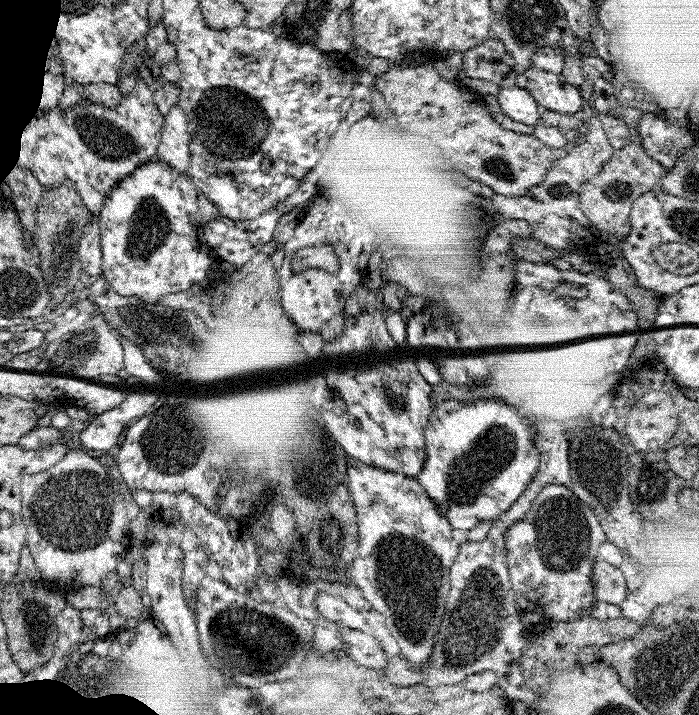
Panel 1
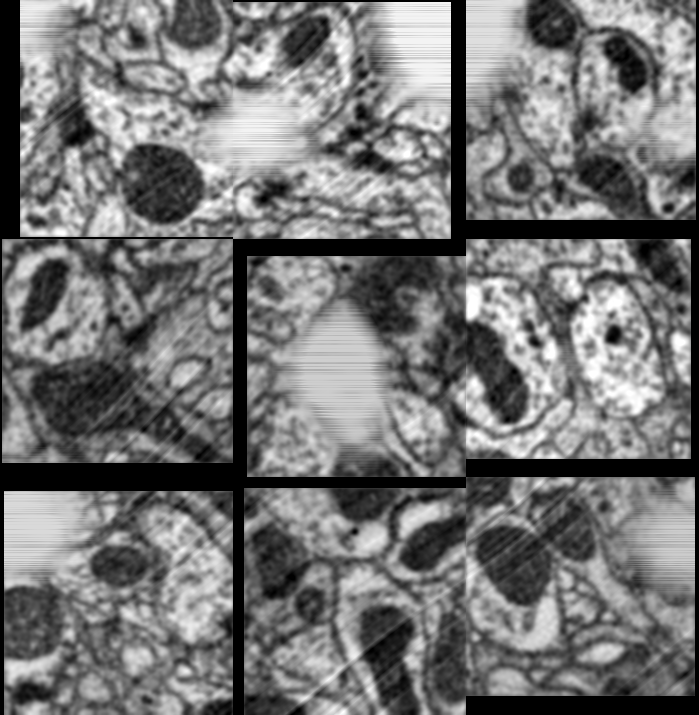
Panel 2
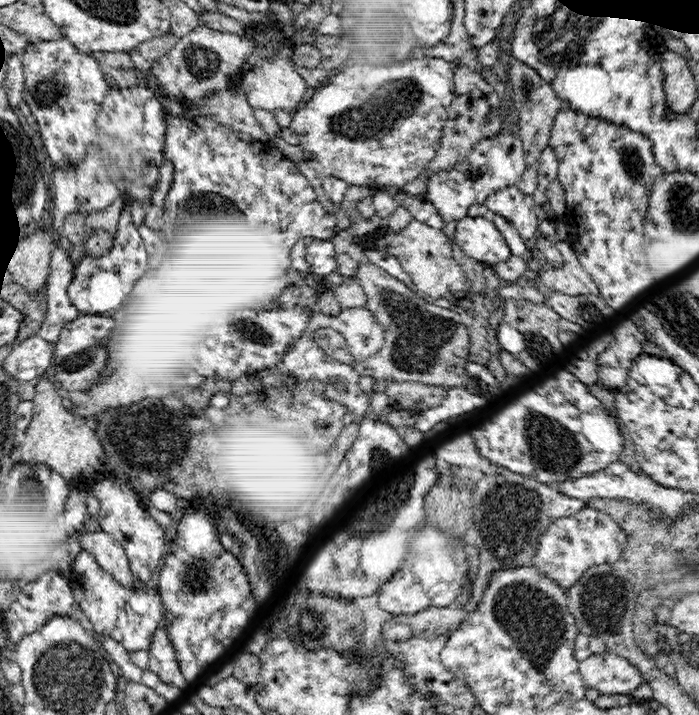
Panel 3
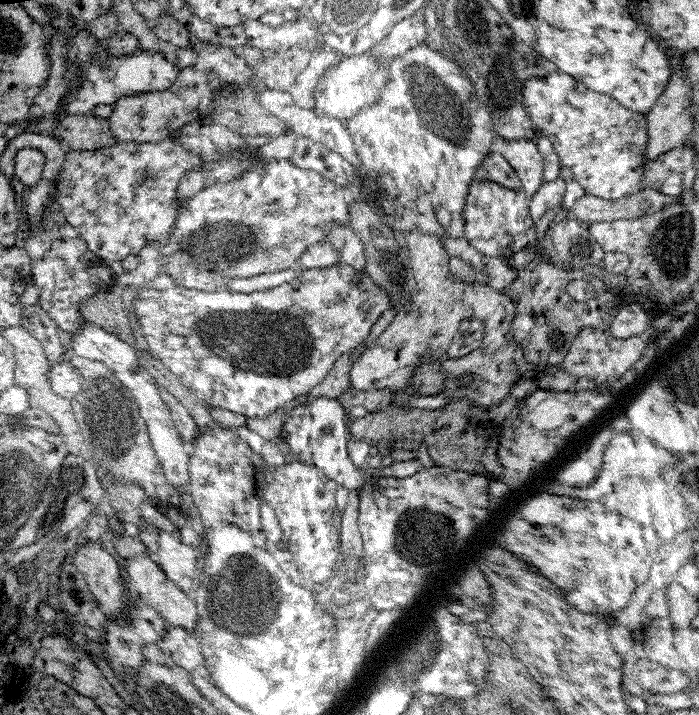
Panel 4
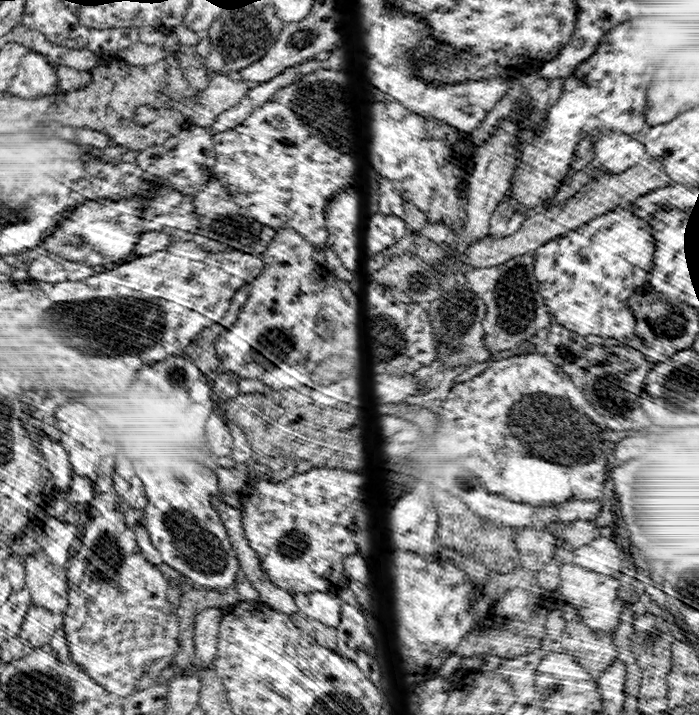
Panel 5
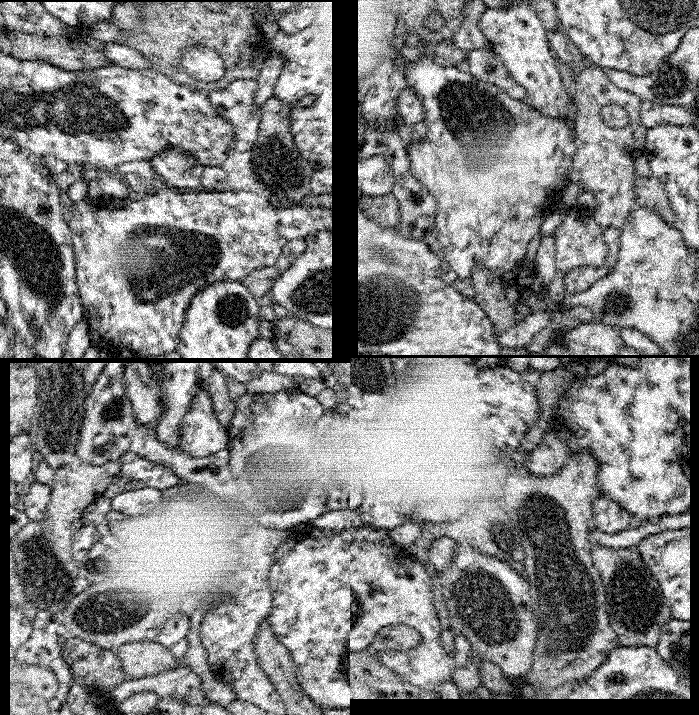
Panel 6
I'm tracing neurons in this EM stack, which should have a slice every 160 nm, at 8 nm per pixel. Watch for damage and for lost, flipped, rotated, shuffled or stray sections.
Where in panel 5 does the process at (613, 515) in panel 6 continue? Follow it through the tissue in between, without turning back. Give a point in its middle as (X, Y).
(504, 222)

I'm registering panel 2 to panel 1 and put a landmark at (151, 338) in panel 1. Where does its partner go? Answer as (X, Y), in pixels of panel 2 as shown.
(59, 412)

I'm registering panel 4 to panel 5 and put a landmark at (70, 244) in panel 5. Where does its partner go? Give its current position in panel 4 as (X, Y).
(231, 244)

